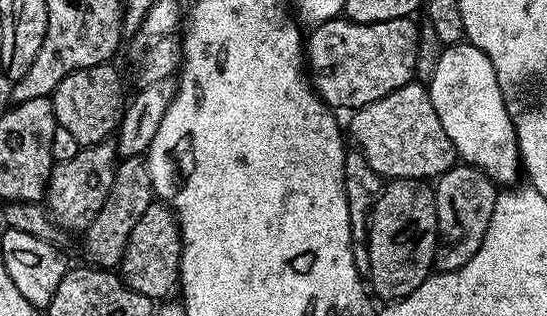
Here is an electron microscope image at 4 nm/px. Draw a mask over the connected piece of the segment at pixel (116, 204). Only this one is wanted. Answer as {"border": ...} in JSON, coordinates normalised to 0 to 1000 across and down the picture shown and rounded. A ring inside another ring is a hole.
{"border":[[[265,500],[223,503],[208,544],[205,598],[197,611],[197,636],[190,636],[190,661],[176,674],[168,712],[161,712],[154,734],[157,807],[165,816],[159,823],[170,842],[181,851],[208,851],[221,835],[227,788],[234,775],[234,750],[249,715],[249,699],[256,699],[263,661],[271,661],[282,627]]]}

